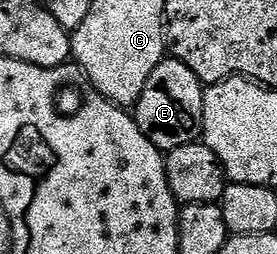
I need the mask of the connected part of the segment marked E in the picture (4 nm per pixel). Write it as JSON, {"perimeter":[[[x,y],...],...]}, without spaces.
{"perimeter":[[[168,56],[150,72],[146,88],[134,107],[134,117],[138,128],[162,152],[182,148],[191,142],[201,141],[204,133],[204,92],[206,86],[186,64]]]}

